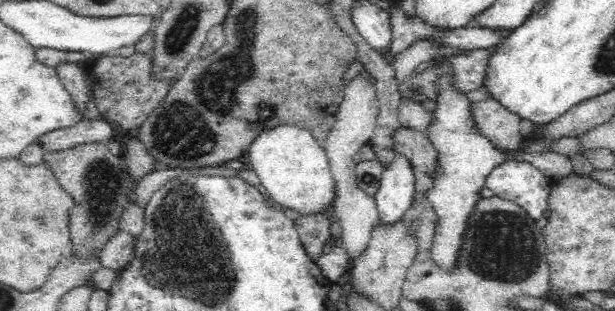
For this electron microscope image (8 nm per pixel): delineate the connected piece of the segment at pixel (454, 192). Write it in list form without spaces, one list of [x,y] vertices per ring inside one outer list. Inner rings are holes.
[[[442,56],[433,61],[438,66],[436,80],[434,80],[433,100],[436,102],[436,110],[432,112],[432,120],[425,127],[428,140],[437,152],[435,156],[435,169],[433,170],[432,186],[426,190],[426,199],[435,214],[431,247],[429,248],[429,260],[435,264],[437,270],[452,274],[460,266],[460,254],[464,250],[468,220],[472,210],[476,208],[476,202],[481,199],[480,190],[487,186],[487,176],[503,162],[507,160],[526,161],[540,170],[544,176],[557,180],[564,178],[573,172],[572,162],[567,156],[555,152],[532,151],[506,151],[494,145],[488,135],[484,135],[479,124],[475,122],[468,93],[463,92],[457,86],[457,72],[451,64],[452,56]]]

